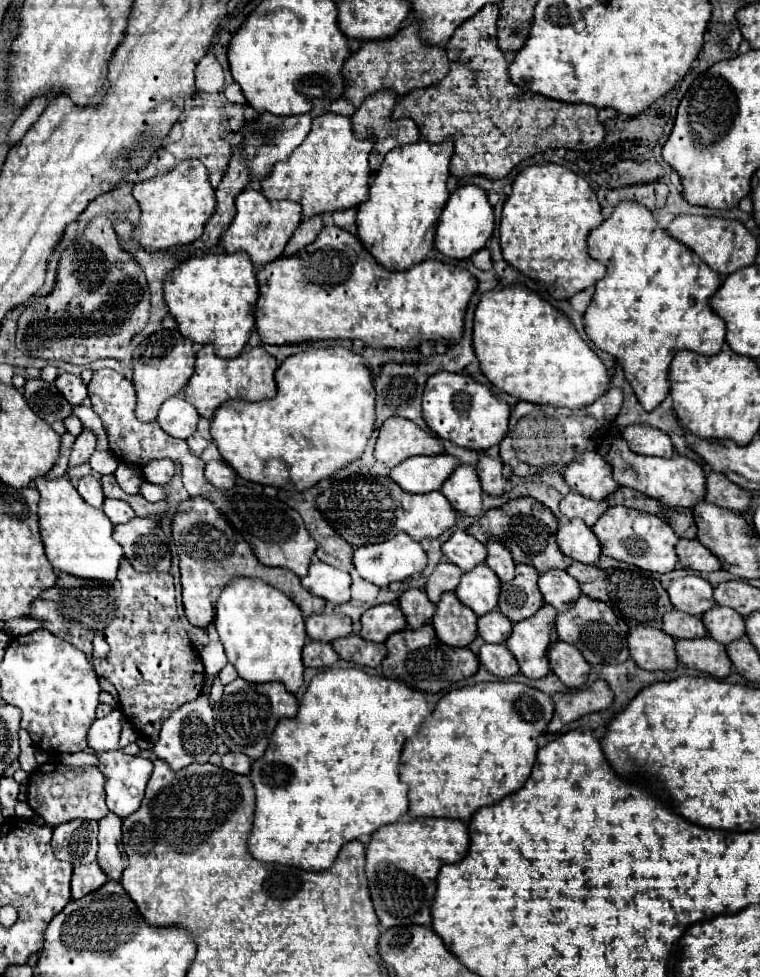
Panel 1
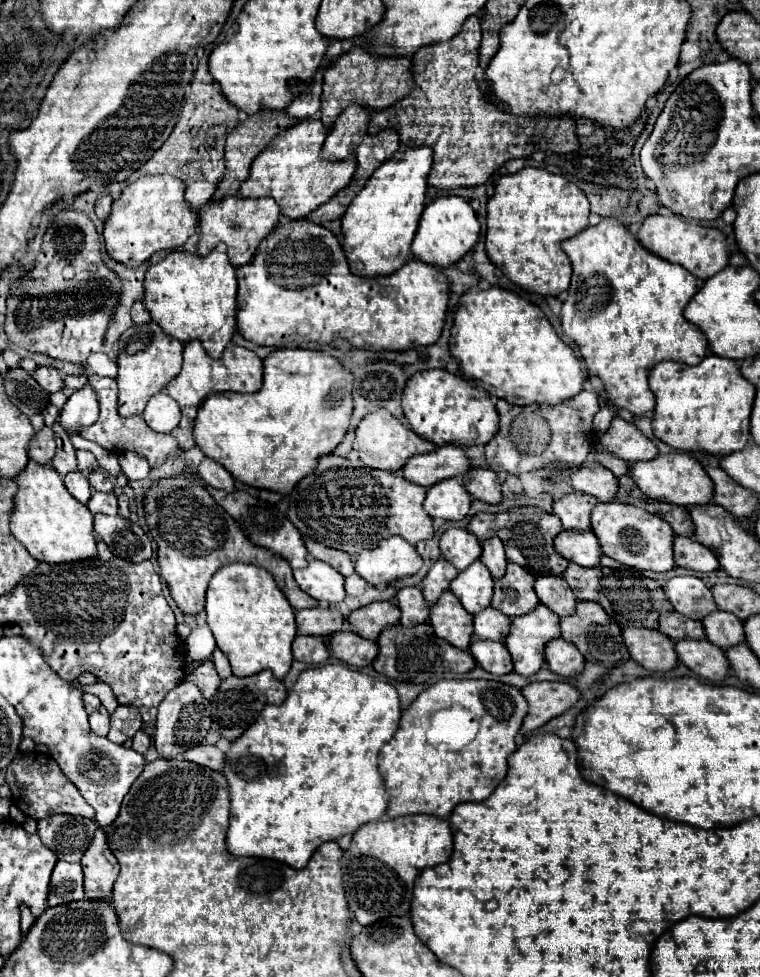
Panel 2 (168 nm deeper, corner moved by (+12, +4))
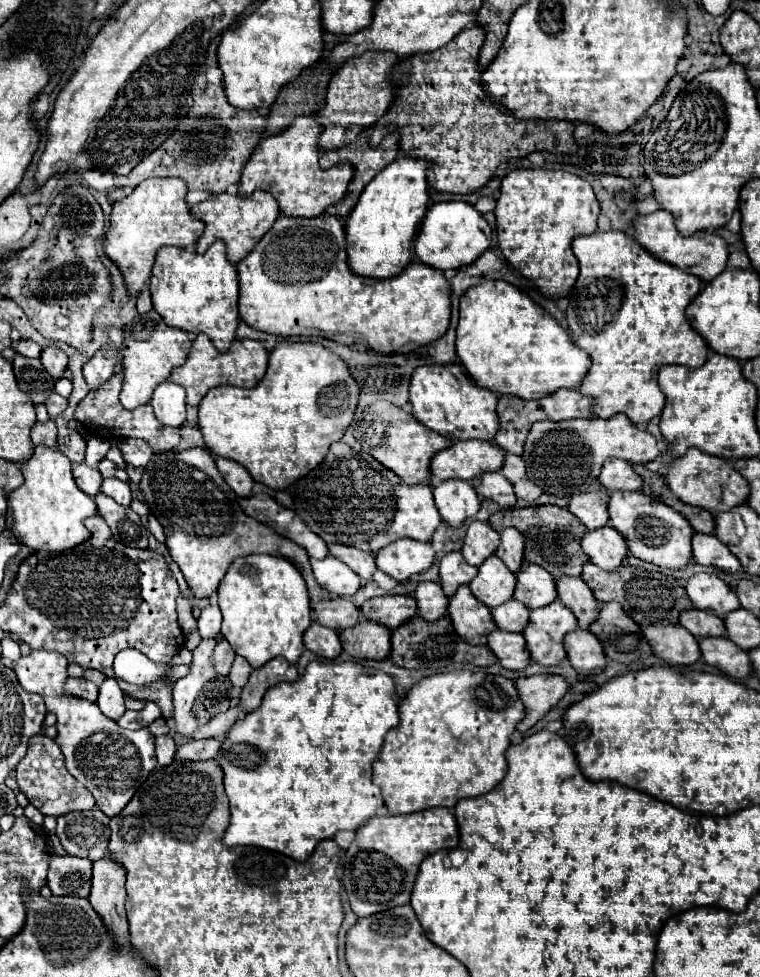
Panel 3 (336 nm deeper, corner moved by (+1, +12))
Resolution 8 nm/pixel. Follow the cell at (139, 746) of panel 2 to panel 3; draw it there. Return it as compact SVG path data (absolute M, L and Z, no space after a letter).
M165 734L165 736L157 736L157 742L155 742L155 748L157 748L157 760L159 760L159 766L169 766L173 762L173 756L175 756L175 740Z

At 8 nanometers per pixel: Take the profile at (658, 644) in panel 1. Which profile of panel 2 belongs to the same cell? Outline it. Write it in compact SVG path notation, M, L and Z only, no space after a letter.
M626 628L622 632L630 658L646 670L670 670L678 664L674 642L658 630Z

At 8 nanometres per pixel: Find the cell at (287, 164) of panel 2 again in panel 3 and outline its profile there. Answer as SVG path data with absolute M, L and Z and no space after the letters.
M309 116L295 118L283 132L265 136L251 152L247 164L243 166L239 180L239 194L249 196L255 190L271 192L279 204L281 214L313 218L323 214L329 206L337 204L351 180L351 164L337 164L329 170L319 168L319 136L323 128Z

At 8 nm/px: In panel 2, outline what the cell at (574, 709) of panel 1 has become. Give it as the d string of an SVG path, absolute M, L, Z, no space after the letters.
M532 682L522 688L522 694L530 706L520 730L524 736L536 732L580 700L580 690L568 682Z

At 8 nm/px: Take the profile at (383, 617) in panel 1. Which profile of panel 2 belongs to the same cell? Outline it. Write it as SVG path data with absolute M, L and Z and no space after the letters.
M372 602L368 606L362 606L354 610L348 616L350 632L356 632L362 638L376 640L378 634L392 624L398 624L400 610L392 602Z

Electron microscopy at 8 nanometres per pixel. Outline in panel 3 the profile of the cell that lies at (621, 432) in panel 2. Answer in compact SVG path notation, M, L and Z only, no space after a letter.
M615 414L607 420L603 418L573 418L573 420L563 420L563 422L551 422L551 420L539 420L533 424L529 430L529 436L525 440L525 452L523 460L527 464L527 478L535 482L543 492L555 494L555 496L571 496L571 494L581 494L587 492L587 488L597 482L601 466L607 458L621 458L631 464L647 464L659 456L659 448L655 438L637 428L627 420L623 414Z

